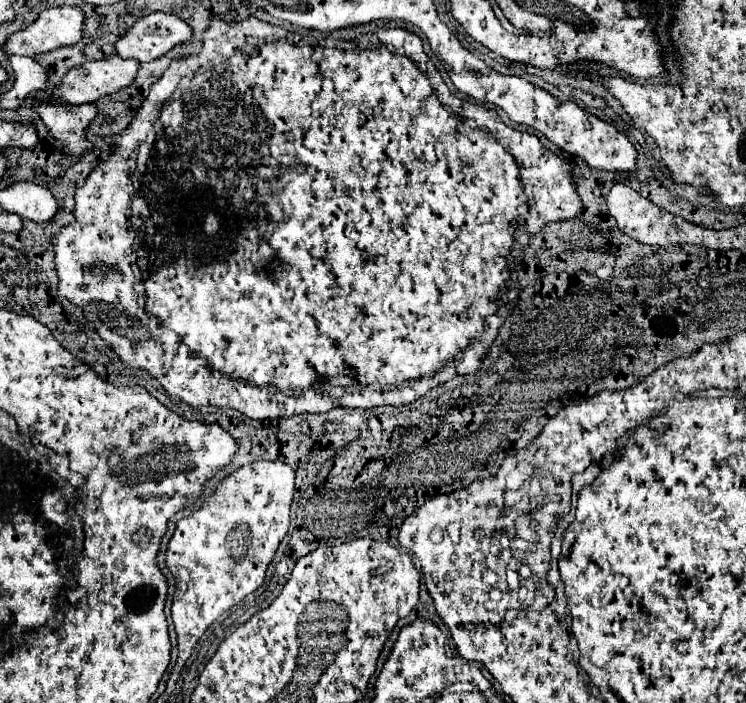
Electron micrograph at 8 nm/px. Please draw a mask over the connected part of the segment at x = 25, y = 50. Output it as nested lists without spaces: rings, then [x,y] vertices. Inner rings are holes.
[[[59,6],[59,8],[49,8],[49,10],[43,10],[41,16],[25,30],[17,32],[17,34],[11,34],[5,42],[5,52],[7,54],[21,54],[21,56],[41,56],[41,54],[47,54],[55,48],[61,48],[61,46],[71,46],[75,42],[79,42],[83,38],[83,26],[85,26],[85,14],[79,6]]]

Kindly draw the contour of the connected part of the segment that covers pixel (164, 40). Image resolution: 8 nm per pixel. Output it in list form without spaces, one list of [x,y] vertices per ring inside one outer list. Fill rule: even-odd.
[[[153,12],[135,22],[115,48],[121,58],[137,58],[139,62],[151,62],[165,56],[171,48],[183,42],[191,42],[193,30],[179,16]]]

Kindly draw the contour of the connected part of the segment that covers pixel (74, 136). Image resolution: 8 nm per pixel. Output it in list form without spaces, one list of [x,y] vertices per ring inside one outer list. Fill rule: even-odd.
[[[35,104],[33,108],[43,118],[53,138],[65,144],[65,150],[69,154],[81,156],[83,152],[93,150],[93,144],[85,138],[91,120],[97,116],[97,108],[93,104],[81,106]]]

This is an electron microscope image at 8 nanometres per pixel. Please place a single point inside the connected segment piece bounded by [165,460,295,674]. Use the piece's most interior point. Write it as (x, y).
(219, 554)

